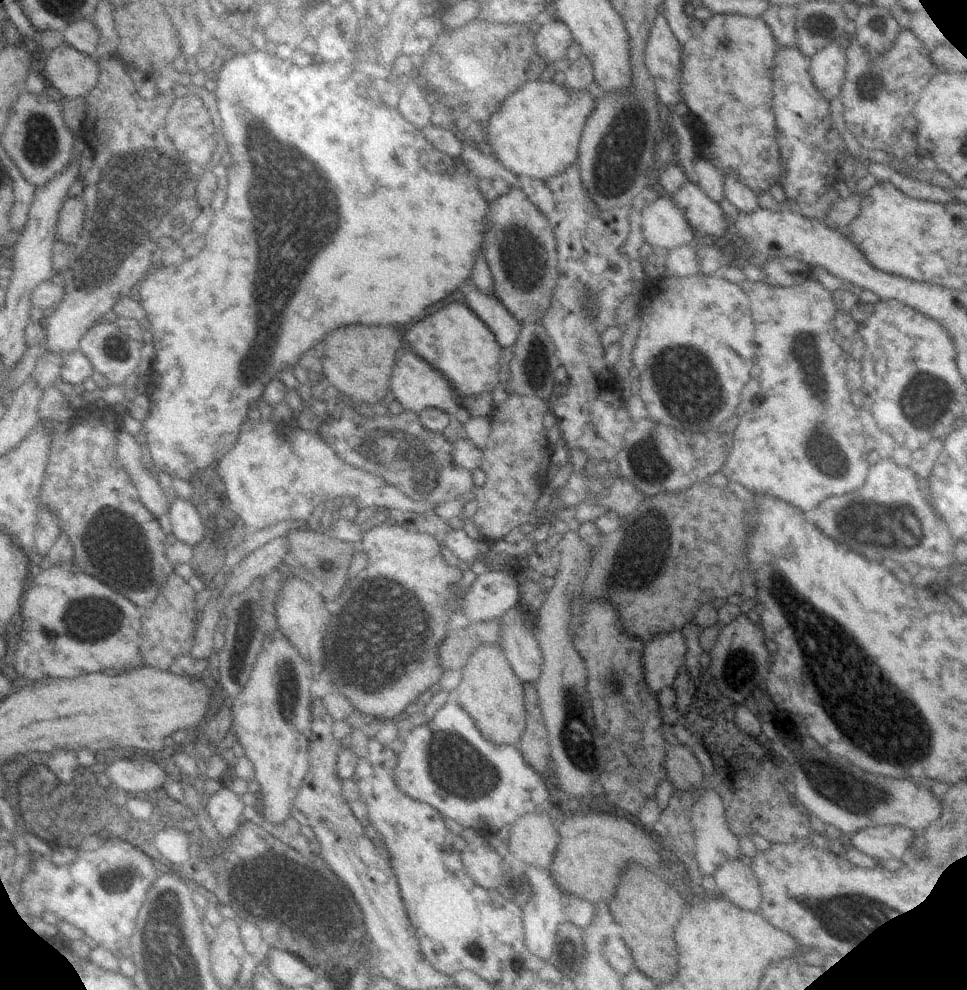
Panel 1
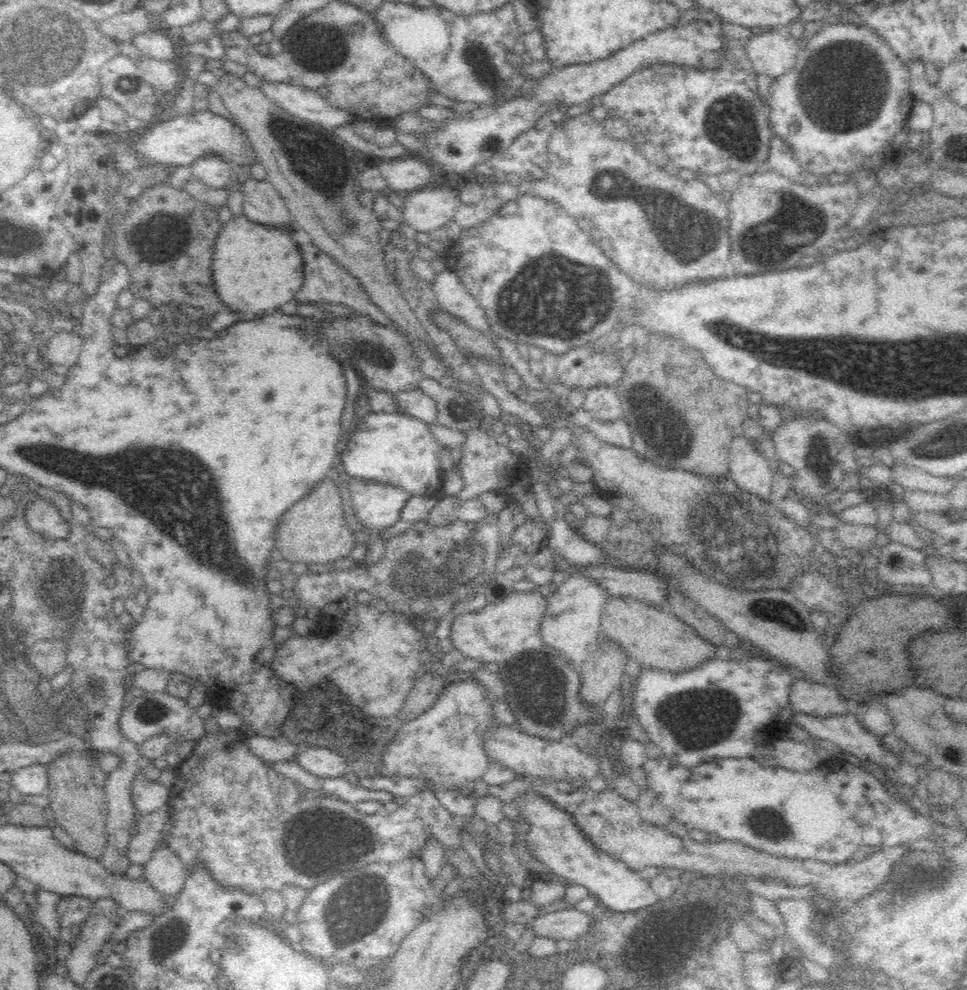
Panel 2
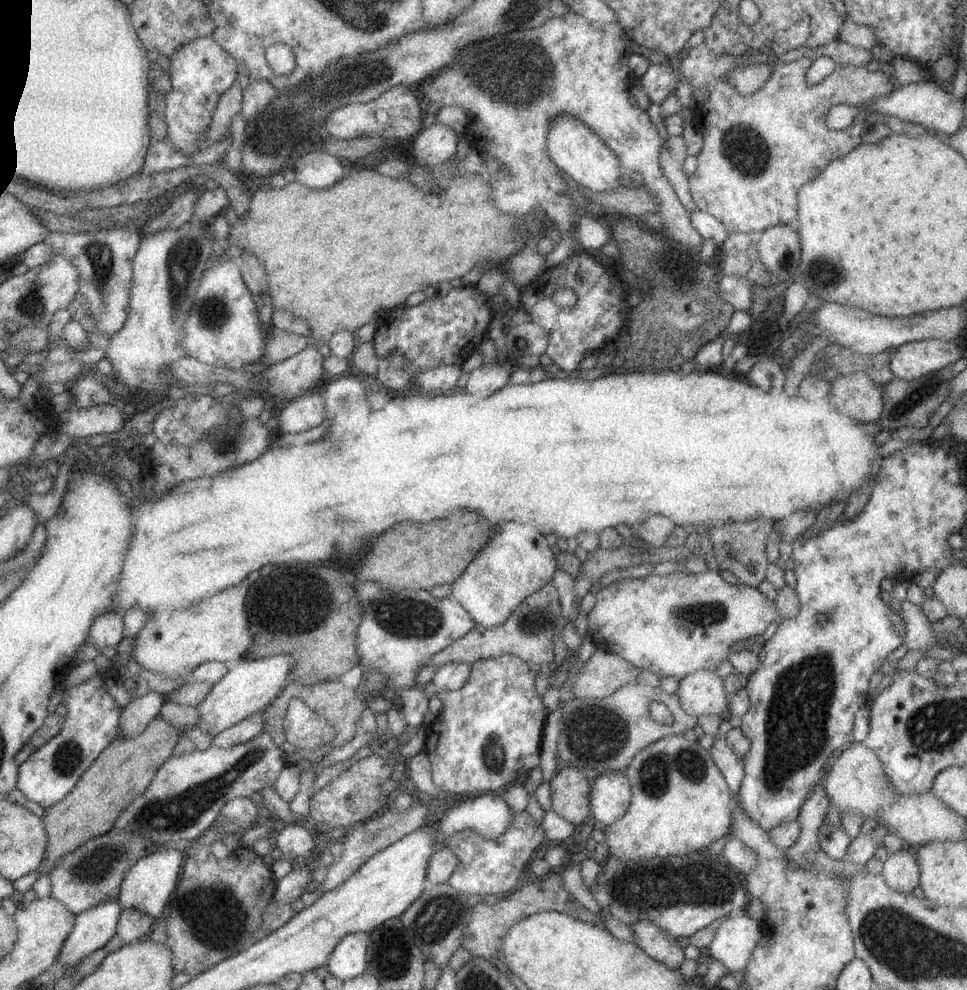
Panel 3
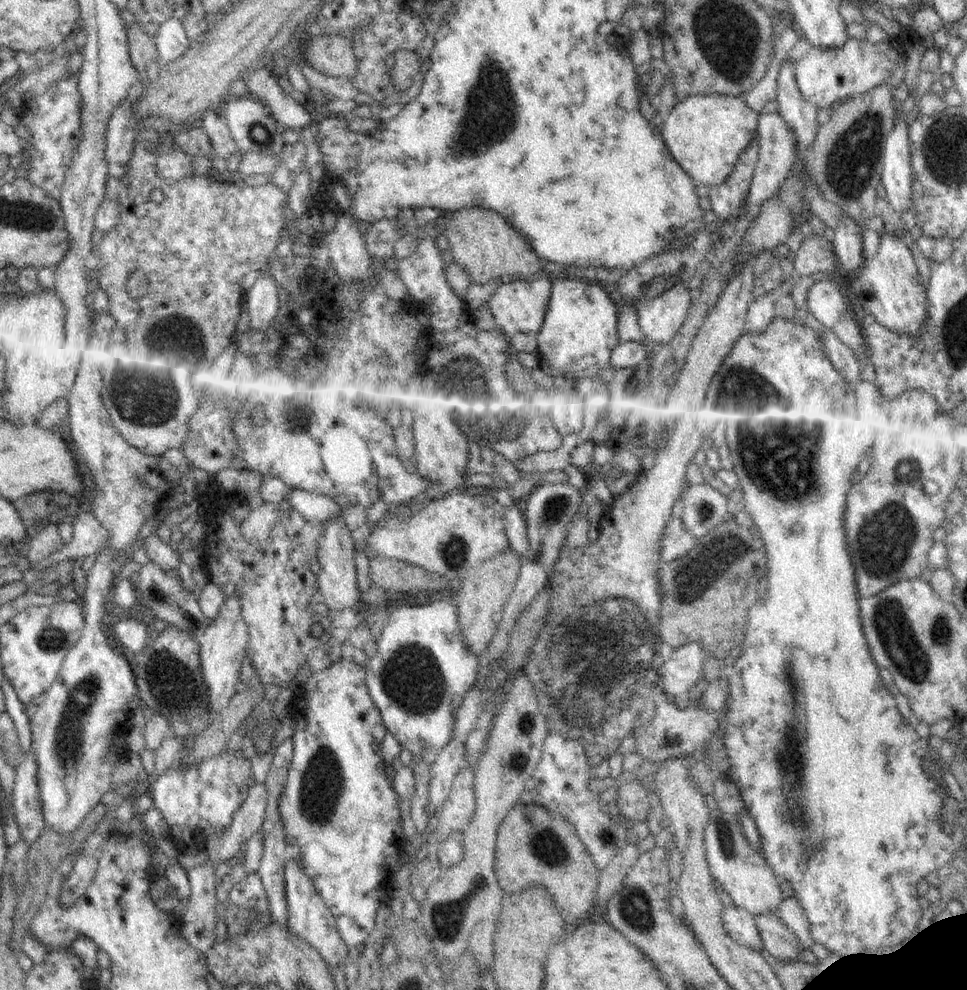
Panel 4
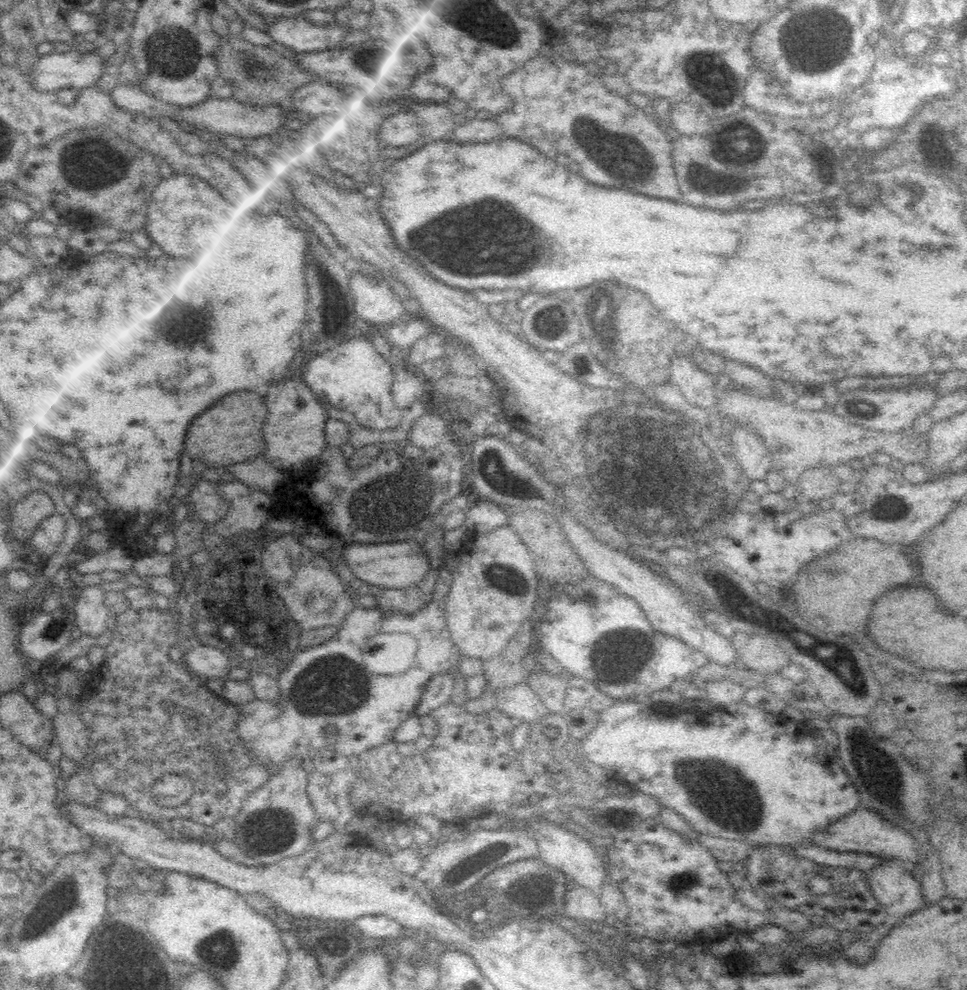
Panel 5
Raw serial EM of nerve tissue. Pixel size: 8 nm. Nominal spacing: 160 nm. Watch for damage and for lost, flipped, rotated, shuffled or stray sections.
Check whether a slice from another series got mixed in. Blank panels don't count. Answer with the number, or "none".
3

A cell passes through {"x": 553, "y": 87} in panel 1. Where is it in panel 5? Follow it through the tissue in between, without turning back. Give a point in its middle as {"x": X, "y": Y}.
{"x": 185, "y": 216}

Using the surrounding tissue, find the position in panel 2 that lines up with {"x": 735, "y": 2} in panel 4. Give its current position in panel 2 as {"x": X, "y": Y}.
{"x": 121, "y": 225}

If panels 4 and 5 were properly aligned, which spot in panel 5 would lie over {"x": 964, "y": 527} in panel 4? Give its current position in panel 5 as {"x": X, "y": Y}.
{"x": 648, "y": 85}

